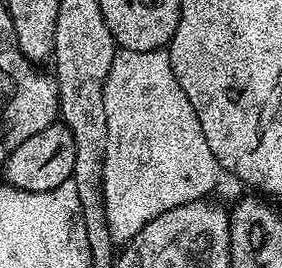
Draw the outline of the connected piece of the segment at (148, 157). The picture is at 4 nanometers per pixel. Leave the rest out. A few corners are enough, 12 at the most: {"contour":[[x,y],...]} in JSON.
{"contour":[[117,50],[104,220],[129,243],[222,175],[167,50]]}

